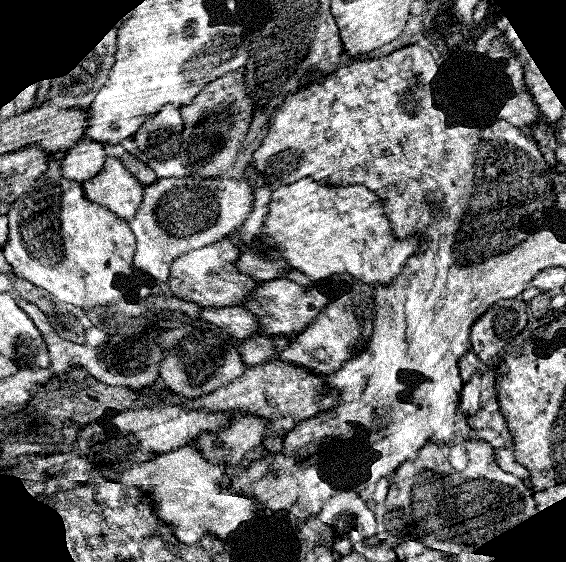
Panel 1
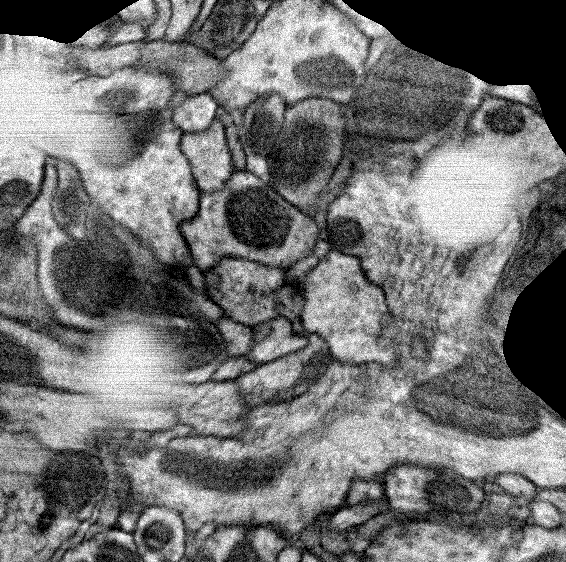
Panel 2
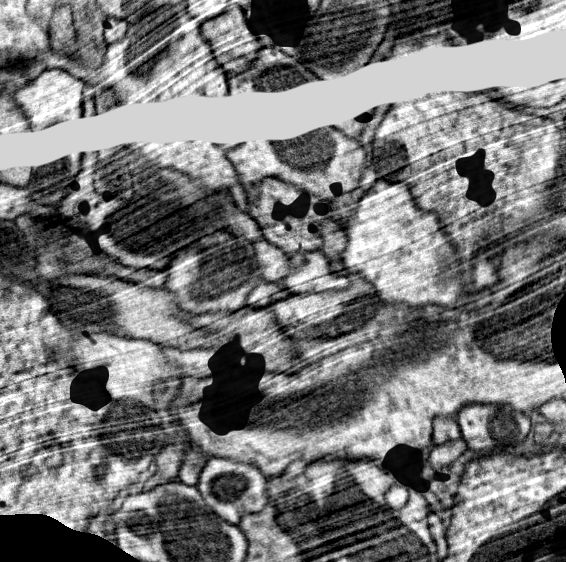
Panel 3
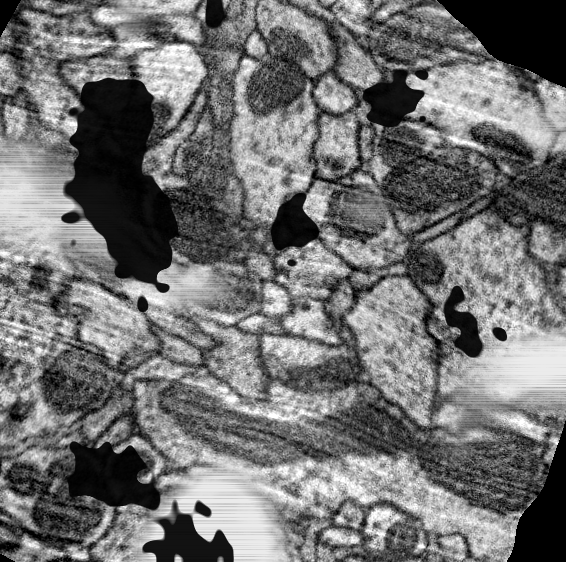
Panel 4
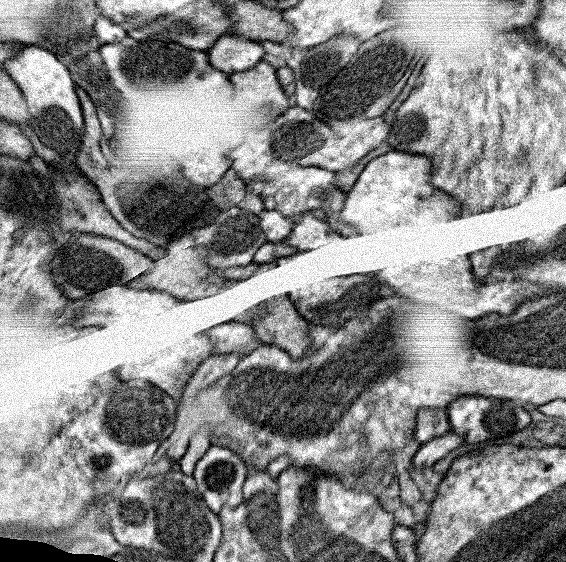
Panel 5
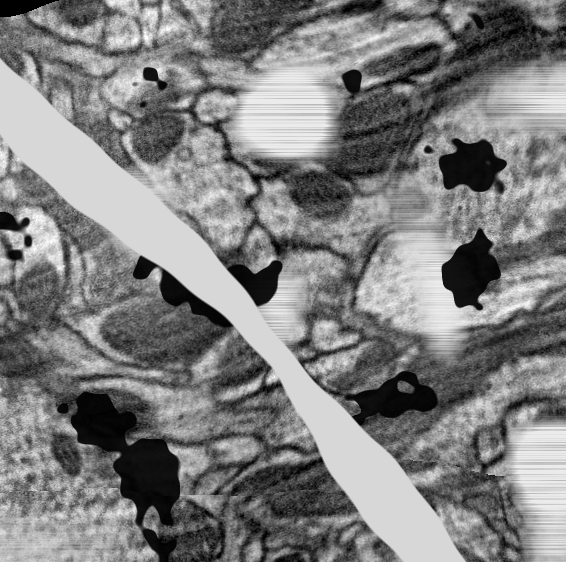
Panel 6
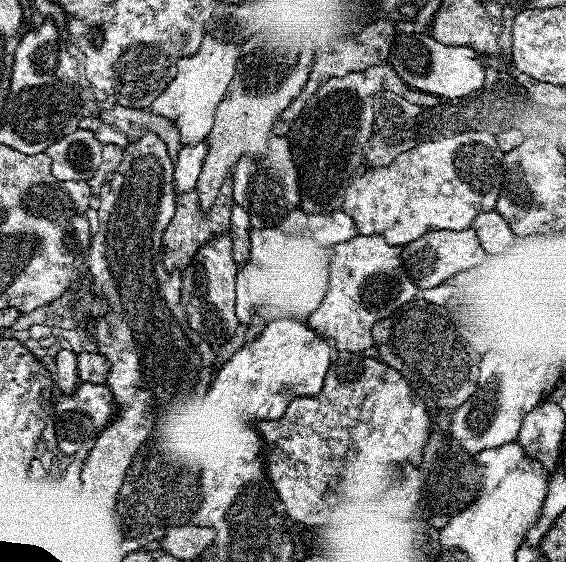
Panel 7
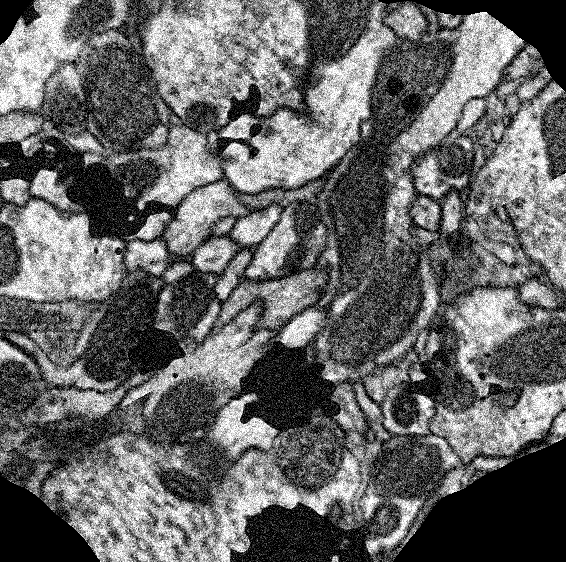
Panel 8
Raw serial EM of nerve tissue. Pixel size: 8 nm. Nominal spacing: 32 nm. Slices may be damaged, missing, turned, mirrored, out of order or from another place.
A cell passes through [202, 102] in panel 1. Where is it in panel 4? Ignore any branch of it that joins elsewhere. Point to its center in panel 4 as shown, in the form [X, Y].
[424, 192]

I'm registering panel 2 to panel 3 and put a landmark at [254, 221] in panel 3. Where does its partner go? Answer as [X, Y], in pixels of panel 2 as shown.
[217, 306]

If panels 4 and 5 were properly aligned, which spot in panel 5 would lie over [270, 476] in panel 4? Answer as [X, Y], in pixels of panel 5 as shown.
[337, 441]

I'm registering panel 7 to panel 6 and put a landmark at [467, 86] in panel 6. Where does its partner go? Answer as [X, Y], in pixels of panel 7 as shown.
[429, 446]

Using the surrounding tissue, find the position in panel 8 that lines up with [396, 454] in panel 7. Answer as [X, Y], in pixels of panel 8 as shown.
[185, 21]

